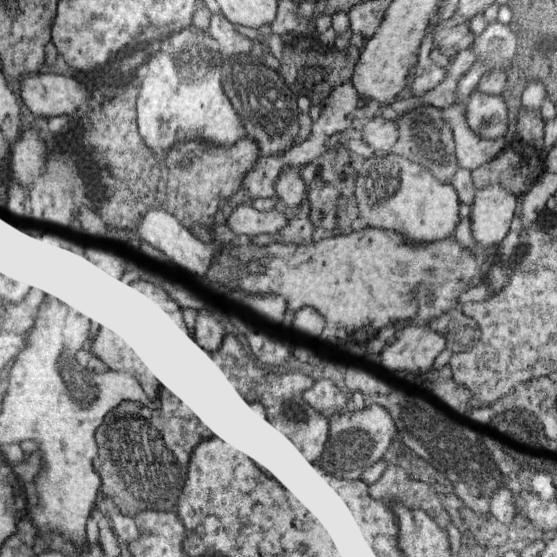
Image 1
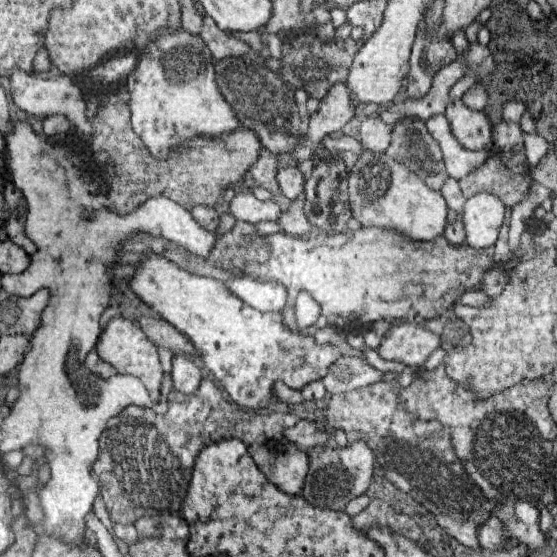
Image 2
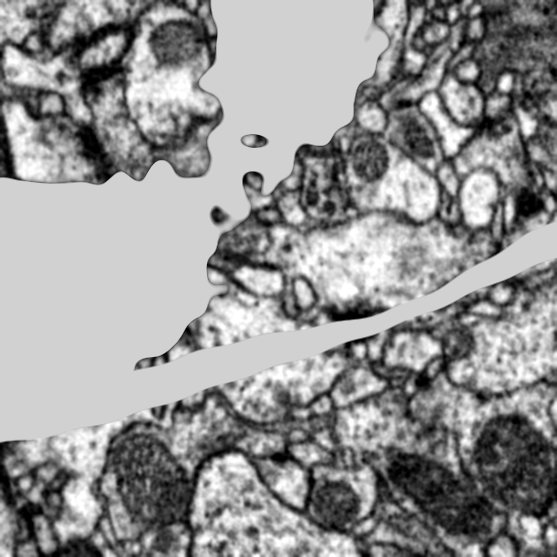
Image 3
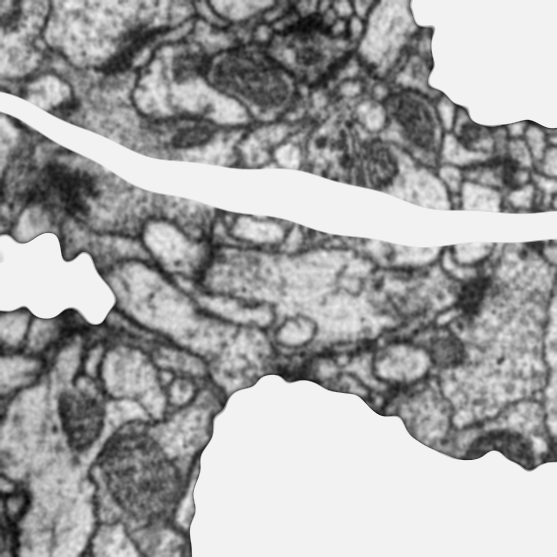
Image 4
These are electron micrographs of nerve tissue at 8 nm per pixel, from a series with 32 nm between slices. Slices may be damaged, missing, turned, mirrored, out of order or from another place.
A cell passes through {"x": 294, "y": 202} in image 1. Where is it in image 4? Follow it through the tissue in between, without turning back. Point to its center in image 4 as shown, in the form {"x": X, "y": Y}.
{"x": 287, "y": 155}

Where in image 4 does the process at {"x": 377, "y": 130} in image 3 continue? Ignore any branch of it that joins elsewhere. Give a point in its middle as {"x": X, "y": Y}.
{"x": 370, "y": 114}

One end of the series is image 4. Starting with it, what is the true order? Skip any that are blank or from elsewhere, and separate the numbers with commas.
4, 1, 2, 3

